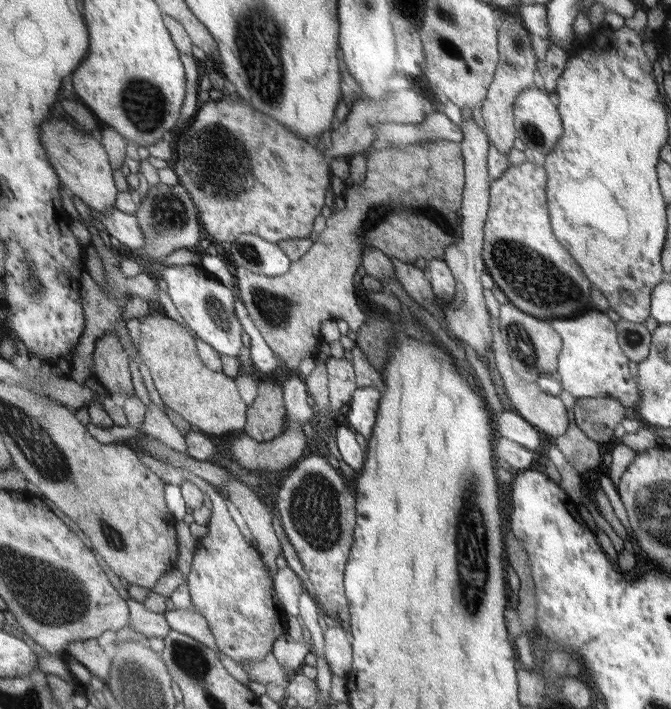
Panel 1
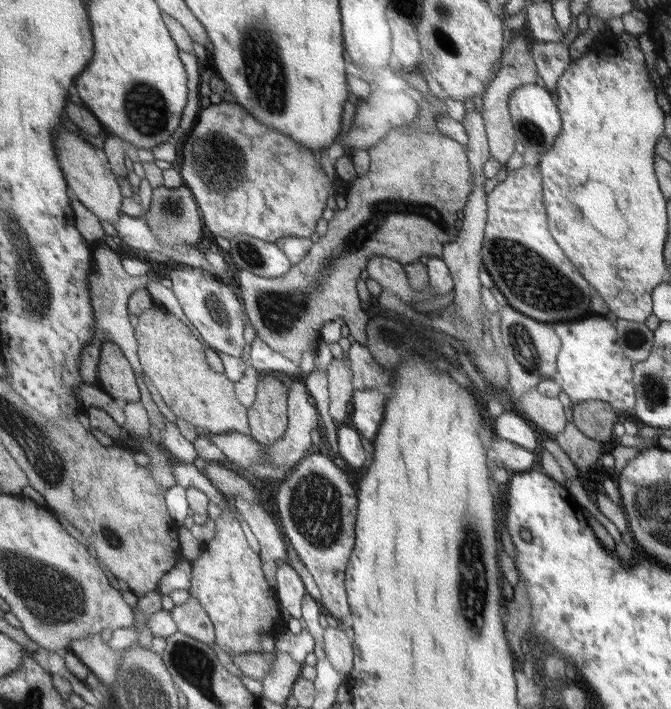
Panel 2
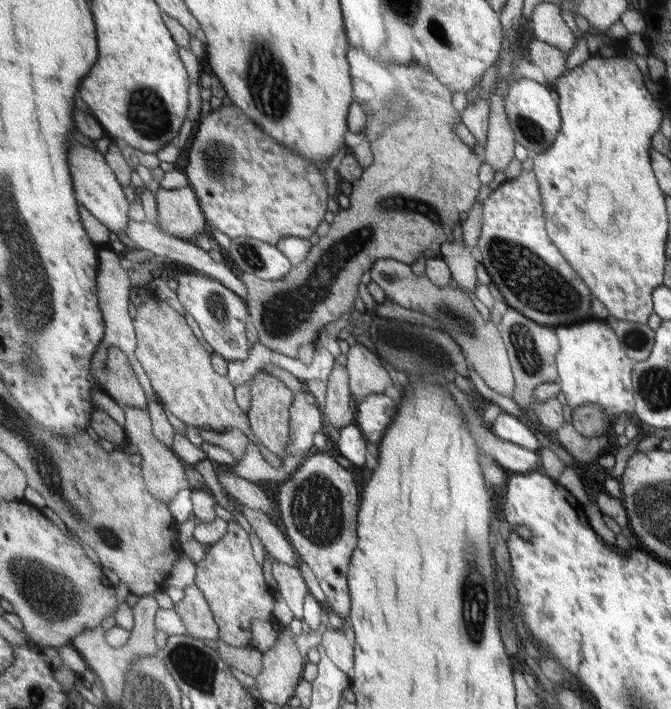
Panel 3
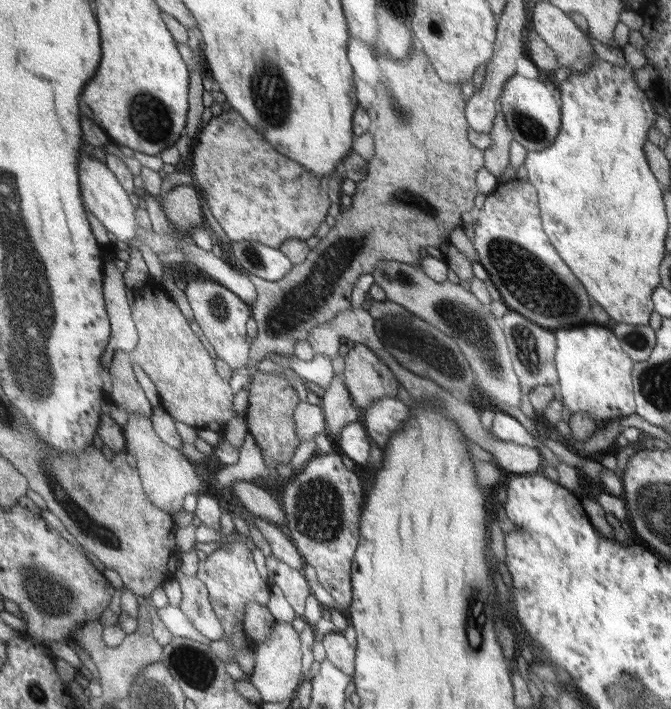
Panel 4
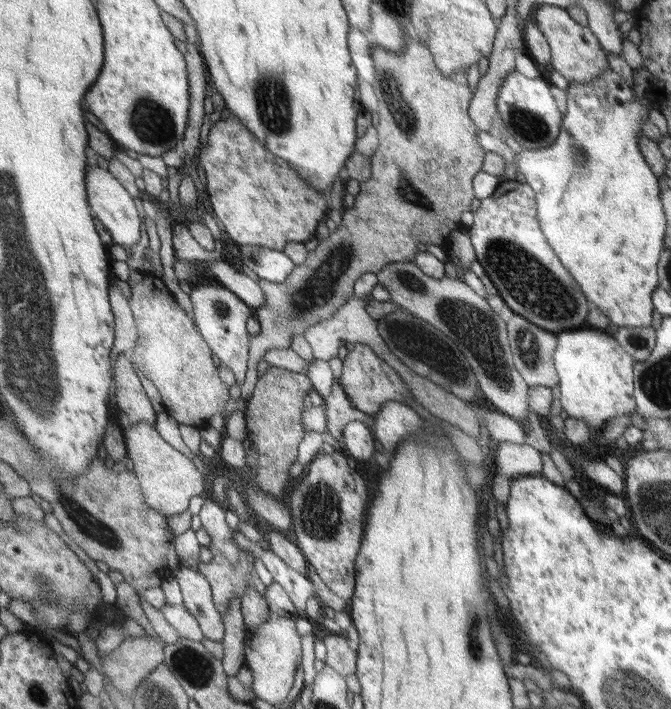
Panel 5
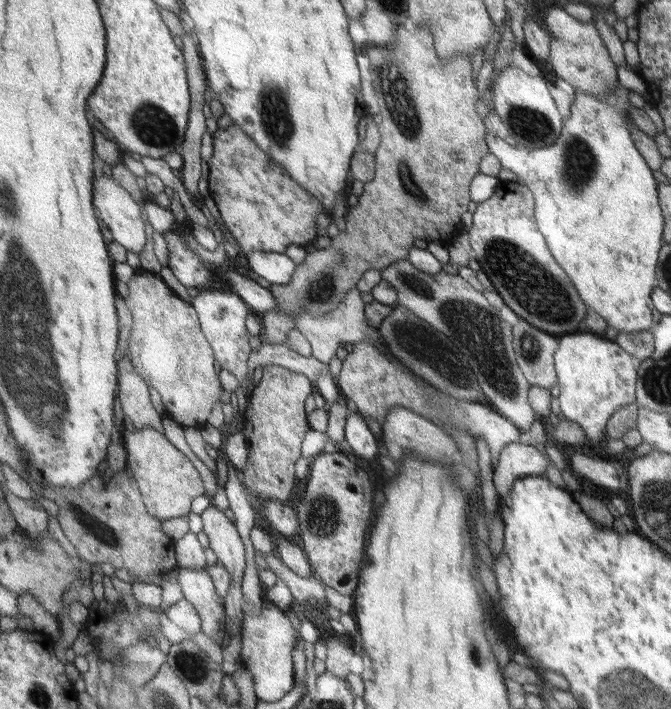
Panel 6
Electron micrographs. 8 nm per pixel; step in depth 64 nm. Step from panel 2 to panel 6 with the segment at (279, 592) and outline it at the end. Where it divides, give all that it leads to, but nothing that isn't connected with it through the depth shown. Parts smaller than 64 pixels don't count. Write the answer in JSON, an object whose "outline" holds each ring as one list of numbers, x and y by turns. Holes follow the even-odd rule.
{"outline":[[262,554,267,568,274,573,275,578,283,581,289,592,293,603,299,605,304,603,305,599,314,598,317,601,325,602,325,592,323,591,323,583,317,581,314,577,309,576,307,578,301,578,293,574,289,568,287,568,278,557,274,554]]}

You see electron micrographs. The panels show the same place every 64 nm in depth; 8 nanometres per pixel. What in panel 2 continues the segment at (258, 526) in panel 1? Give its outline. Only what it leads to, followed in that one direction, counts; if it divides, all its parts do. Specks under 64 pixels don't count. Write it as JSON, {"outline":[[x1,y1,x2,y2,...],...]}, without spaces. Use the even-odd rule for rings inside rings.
{"outline":[[241,496,234,497,234,507,249,526,259,543,259,558,262,561,262,572,269,586,276,586,277,562,287,562,285,539,279,534,277,526,271,521,271,516,263,510,260,503,245,502]]}

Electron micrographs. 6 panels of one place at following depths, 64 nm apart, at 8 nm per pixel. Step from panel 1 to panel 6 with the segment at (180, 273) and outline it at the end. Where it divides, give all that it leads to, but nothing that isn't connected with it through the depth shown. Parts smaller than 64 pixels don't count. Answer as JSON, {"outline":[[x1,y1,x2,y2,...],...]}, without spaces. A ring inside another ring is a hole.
{"outline":[[199,290,192,298,191,306,197,313,200,329,203,330,207,342,215,352,215,360,219,362,222,369,228,370,235,376,237,386,241,388,241,383,247,376,247,357,250,351,245,316,251,313,251,310,237,294,223,290]]}

